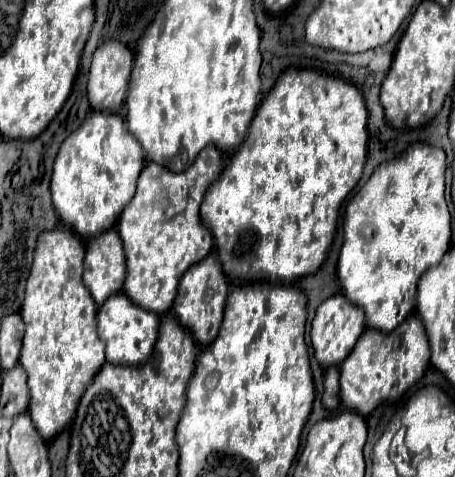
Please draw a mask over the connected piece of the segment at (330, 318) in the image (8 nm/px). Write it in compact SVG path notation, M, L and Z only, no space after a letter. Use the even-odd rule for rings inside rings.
M333 295L327 301L323 301L317 309L317 315L311 327L311 343L313 343L315 359L319 361L319 365L325 369L341 365L343 359L347 359L347 355L353 351L363 331L365 331L365 313L361 307L355 307L343 295Z

